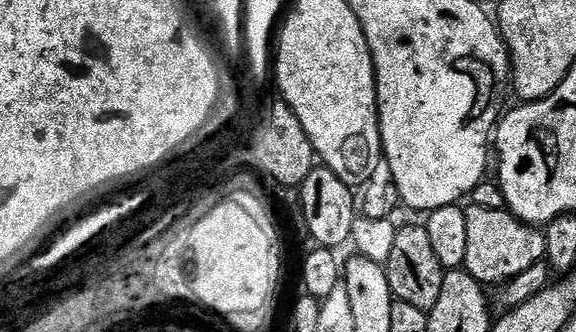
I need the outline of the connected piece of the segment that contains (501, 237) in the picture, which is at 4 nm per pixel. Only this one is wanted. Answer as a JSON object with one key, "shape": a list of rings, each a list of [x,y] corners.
{"shape":[[[468,205],[464,207],[464,212],[466,213],[466,257],[463,270],[475,277],[482,285],[489,285],[488,283],[503,285],[509,279],[518,277],[520,273],[526,272],[535,263],[541,262],[545,258],[545,232],[539,226],[522,222],[507,209],[495,211],[492,207]]]}

